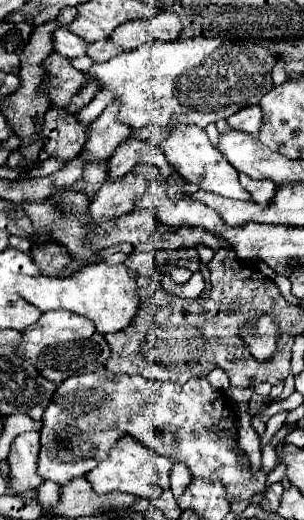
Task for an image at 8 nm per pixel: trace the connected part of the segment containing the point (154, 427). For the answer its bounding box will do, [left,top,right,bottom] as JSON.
[37,369,265,499]

